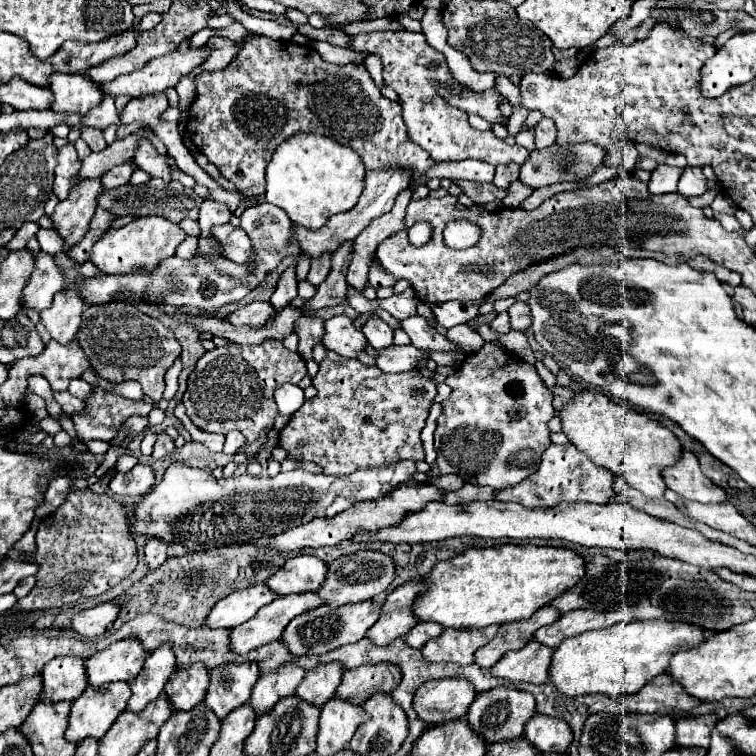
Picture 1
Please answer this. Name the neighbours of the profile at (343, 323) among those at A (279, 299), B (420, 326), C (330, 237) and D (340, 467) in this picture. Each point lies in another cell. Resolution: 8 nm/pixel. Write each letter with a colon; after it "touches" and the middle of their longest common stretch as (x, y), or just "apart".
A: apart
B: apart
C: apart
D: touches (341, 355)

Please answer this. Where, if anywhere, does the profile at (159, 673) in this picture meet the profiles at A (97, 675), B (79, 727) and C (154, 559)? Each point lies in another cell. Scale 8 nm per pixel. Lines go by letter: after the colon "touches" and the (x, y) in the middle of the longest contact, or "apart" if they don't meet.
A: touches (140, 669)
B: touches (129, 696)
C: apart

